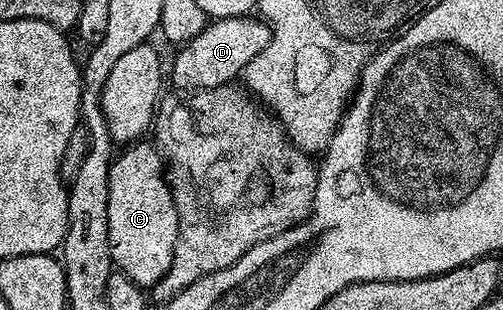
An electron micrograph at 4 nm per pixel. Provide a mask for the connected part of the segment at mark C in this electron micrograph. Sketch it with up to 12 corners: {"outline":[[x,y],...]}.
{"outline":[[159,147],[109,172],[112,267],[154,286],[173,264],[178,212]]}

